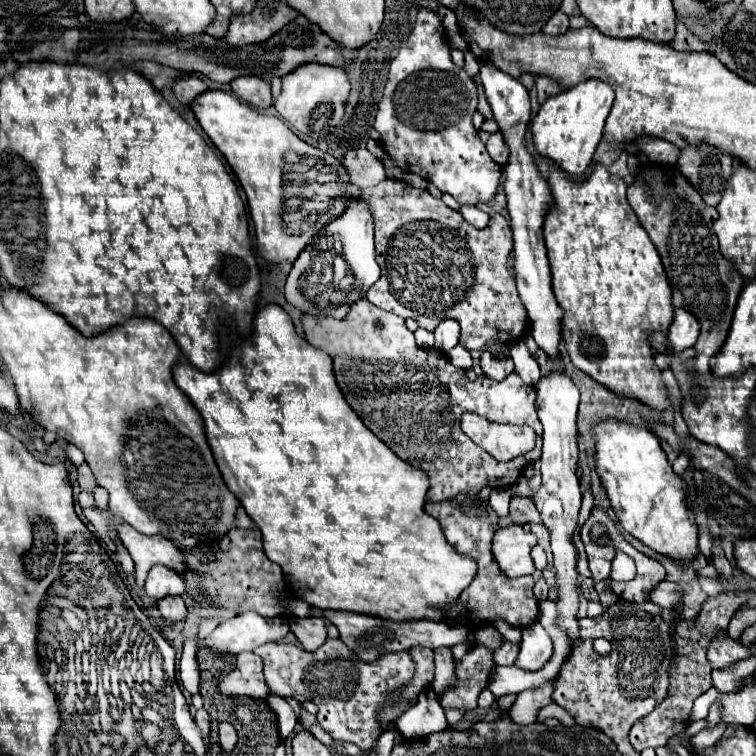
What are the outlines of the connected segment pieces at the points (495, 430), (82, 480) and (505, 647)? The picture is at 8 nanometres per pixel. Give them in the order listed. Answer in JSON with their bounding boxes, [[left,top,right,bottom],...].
[[461,413,535,461],[77,463,97,485],[495,641,519,665]]

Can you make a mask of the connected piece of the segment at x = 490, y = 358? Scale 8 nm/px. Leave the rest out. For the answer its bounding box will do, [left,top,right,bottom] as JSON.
[481,353,513,381]

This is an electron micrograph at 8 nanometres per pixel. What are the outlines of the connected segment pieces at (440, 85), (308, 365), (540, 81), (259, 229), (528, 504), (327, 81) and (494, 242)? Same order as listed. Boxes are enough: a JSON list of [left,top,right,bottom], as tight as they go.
[[375,7,501,205],[173,305,477,621],[535,77,563,103],[191,89,325,261],[509,495,543,525],[273,65,349,139],[365,179,527,349]]

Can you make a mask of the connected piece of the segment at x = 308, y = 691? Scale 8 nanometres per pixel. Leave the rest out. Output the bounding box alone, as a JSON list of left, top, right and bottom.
[261,641,413,753]

